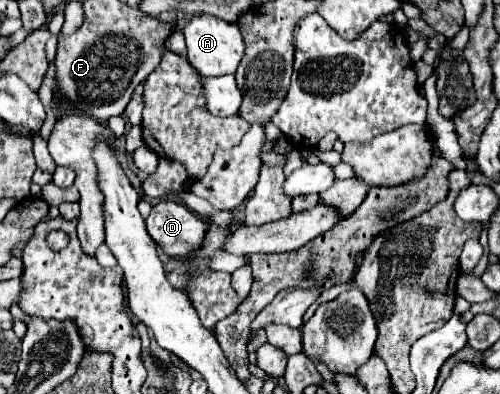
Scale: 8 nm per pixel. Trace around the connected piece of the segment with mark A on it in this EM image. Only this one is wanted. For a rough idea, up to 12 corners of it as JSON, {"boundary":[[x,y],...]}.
{"boundary":[[194,16],[182,30],[200,76],[234,74],[244,40],[236,24]]}

